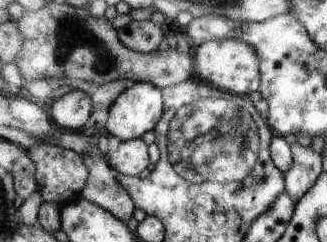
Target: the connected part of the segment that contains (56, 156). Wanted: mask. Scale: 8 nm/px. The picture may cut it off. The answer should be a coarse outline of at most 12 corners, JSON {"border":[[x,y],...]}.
{"border":[[43,143],[29,148],[41,202],[80,199],[83,156]]}

